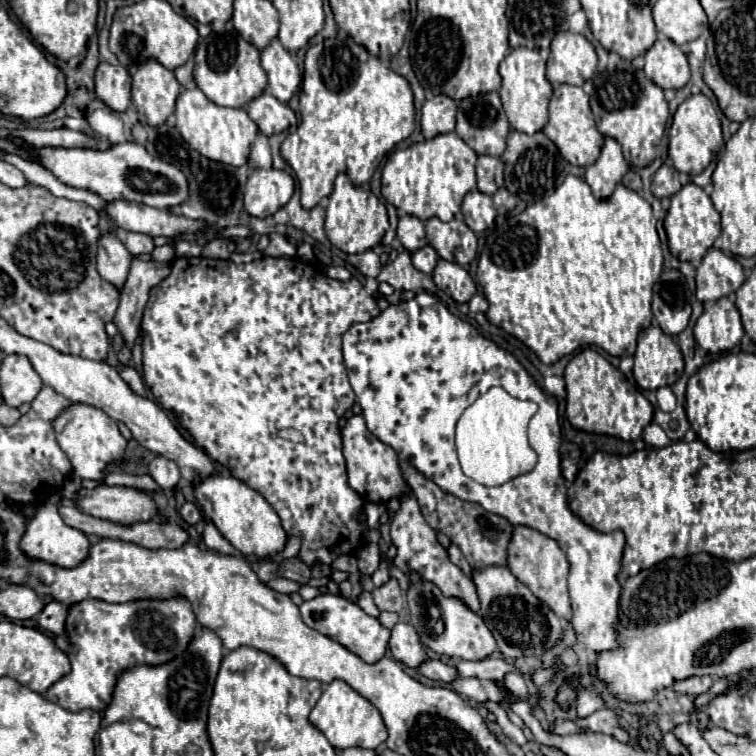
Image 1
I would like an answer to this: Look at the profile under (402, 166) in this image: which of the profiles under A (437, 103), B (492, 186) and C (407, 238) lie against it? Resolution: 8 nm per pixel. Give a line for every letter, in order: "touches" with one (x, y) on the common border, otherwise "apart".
A: touches (438, 135)
B: touches (475, 170)
C: touches (413, 215)

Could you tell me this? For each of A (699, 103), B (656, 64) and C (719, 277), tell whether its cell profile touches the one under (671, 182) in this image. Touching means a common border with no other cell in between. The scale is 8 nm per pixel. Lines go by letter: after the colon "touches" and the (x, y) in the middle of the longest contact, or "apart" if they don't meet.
A: touches (674, 167)
B: apart
C: apart

